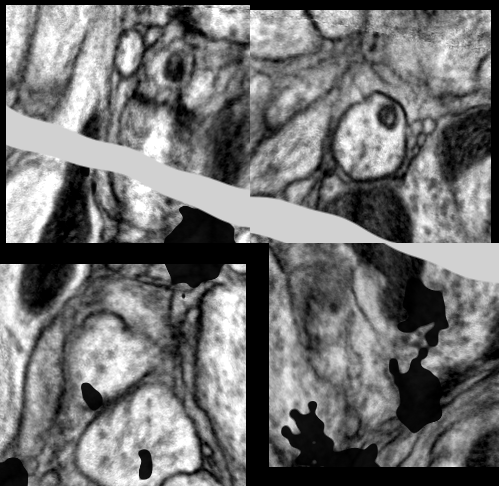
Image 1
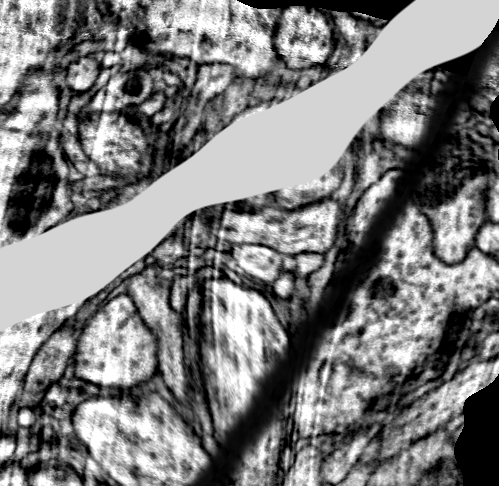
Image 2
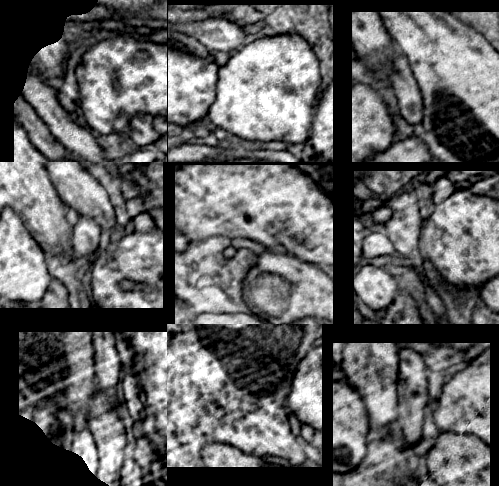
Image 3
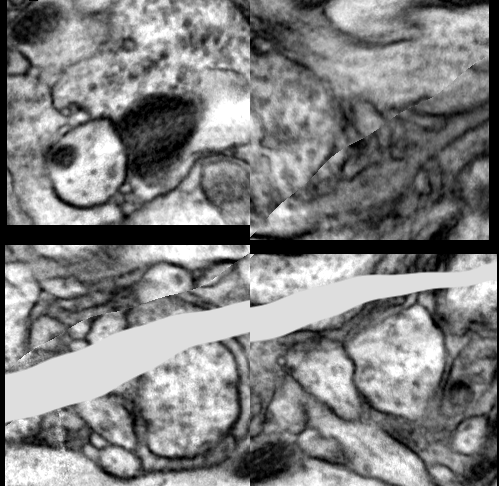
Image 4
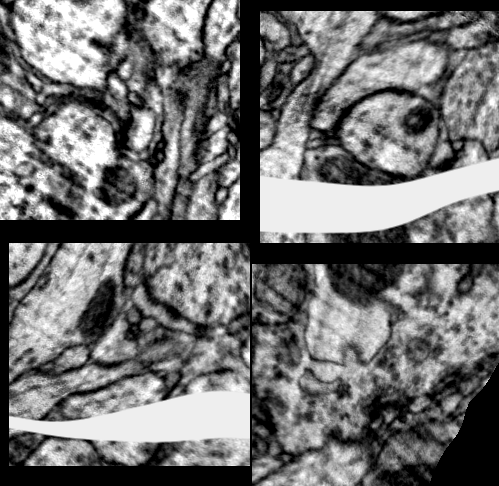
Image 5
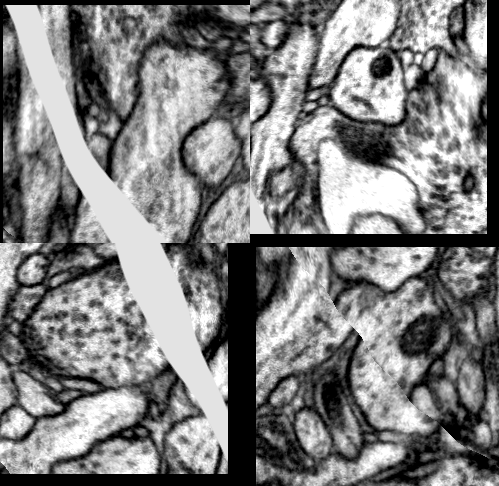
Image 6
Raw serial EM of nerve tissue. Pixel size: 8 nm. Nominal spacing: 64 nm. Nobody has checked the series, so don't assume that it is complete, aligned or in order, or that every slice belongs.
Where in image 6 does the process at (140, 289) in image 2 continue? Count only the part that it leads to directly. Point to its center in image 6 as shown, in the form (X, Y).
(36, 400)

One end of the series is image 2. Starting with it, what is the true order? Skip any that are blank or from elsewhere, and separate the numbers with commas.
2, 1, 3, 4, 5, 6

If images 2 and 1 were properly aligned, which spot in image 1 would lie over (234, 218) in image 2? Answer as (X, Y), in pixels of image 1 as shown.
(246, 172)

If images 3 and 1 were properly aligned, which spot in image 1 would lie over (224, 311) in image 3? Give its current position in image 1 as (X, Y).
(365, 322)

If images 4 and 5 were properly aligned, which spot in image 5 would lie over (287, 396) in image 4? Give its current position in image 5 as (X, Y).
(129, 360)

